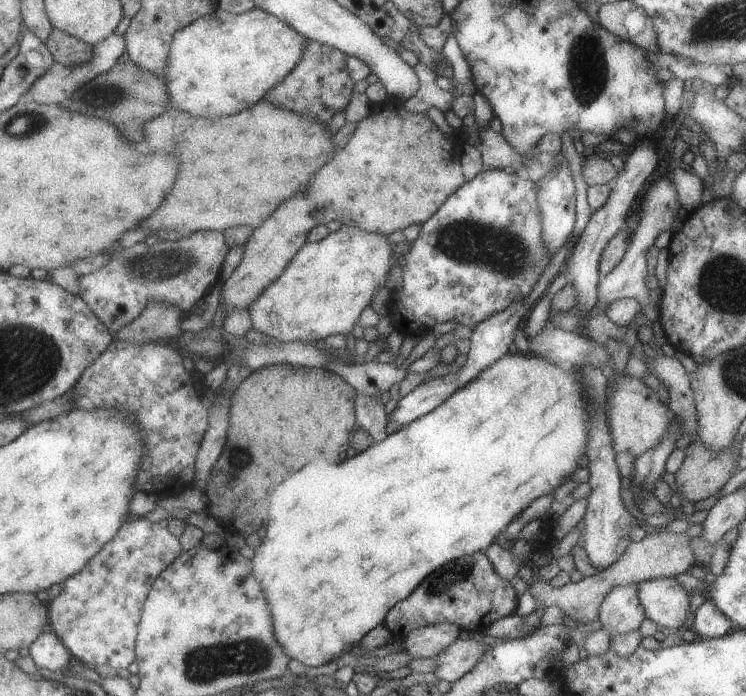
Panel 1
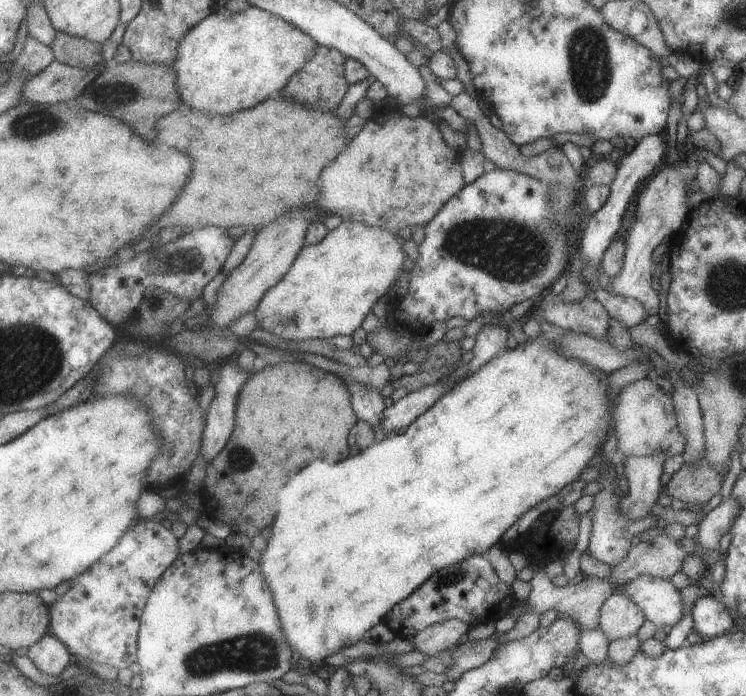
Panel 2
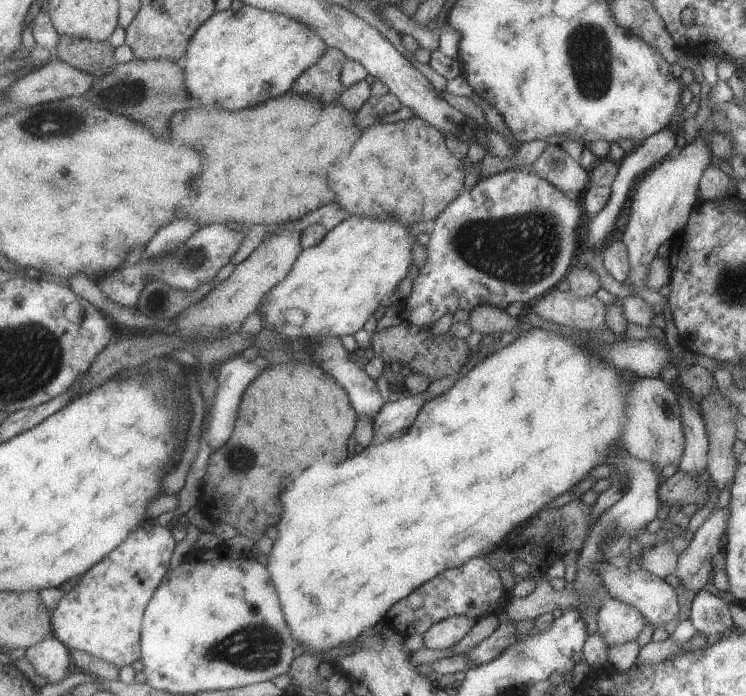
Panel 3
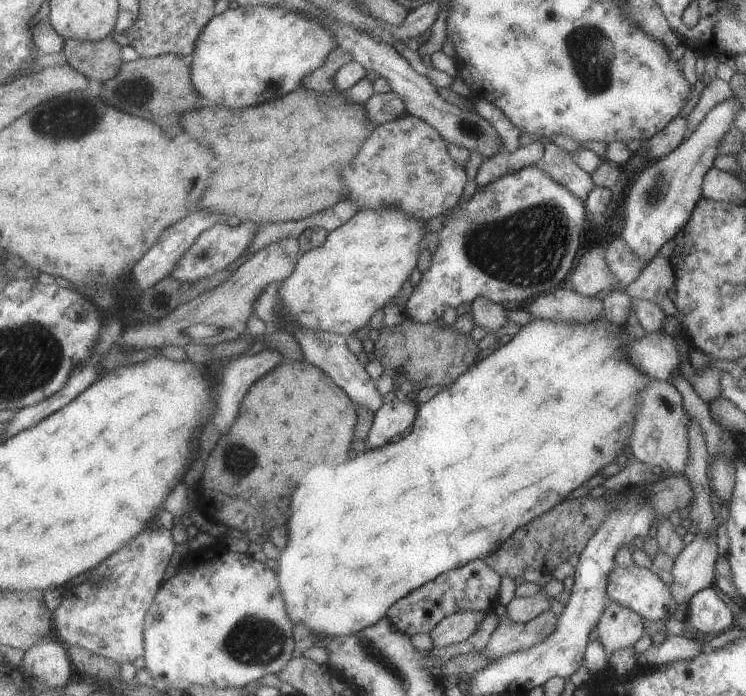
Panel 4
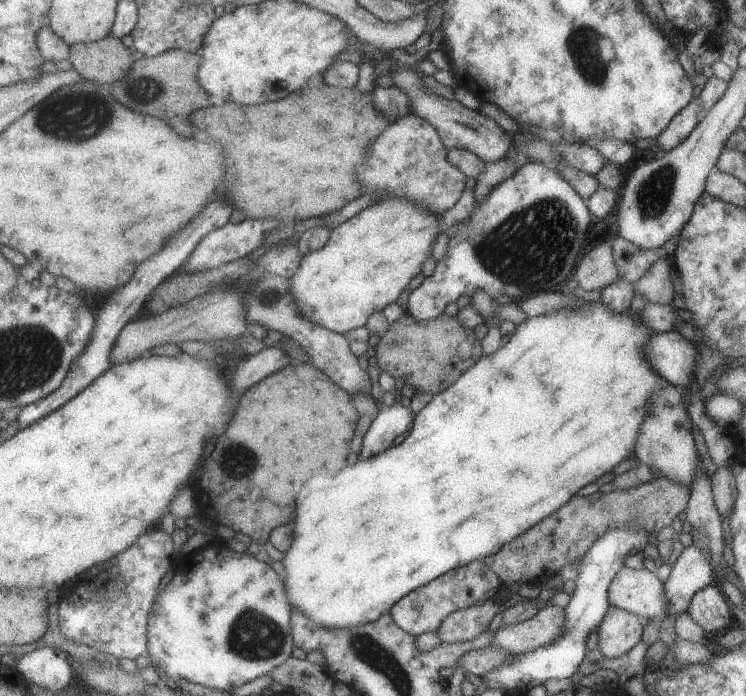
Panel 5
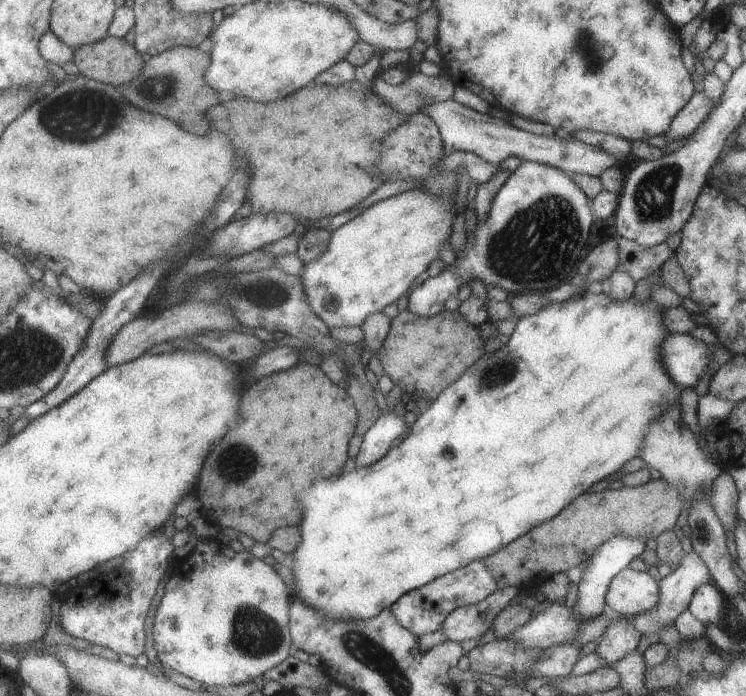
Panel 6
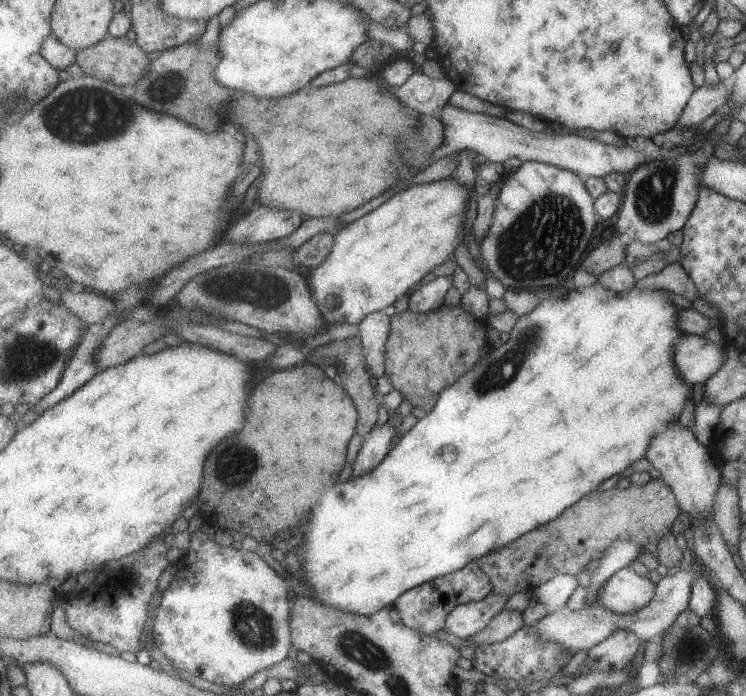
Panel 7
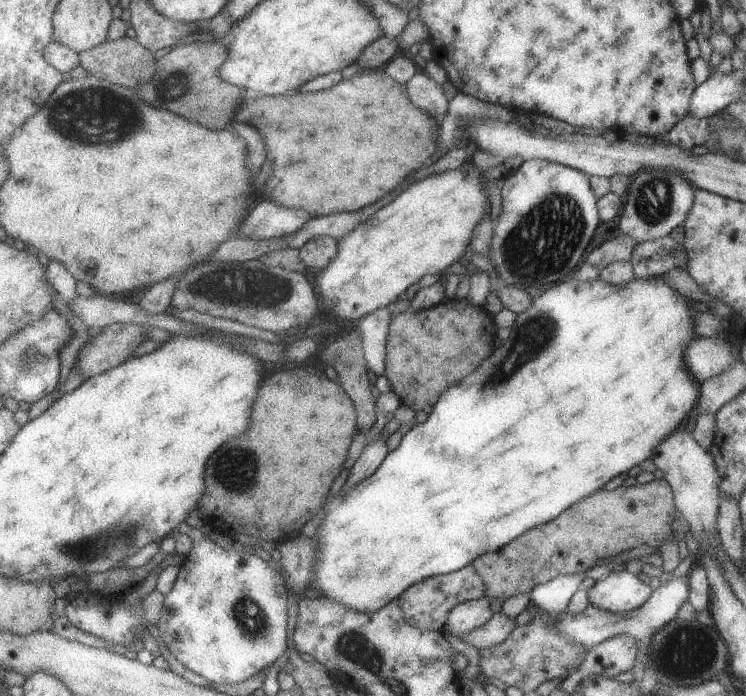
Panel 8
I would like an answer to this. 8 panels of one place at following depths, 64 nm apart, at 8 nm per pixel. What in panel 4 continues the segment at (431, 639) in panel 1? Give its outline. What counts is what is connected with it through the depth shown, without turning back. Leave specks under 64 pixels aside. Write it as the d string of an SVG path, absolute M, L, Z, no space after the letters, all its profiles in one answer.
M460 611L443 618L430 636L434 641L434 647L445 647L462 641L466 641L473 636L480 623L490 614L488 611Z

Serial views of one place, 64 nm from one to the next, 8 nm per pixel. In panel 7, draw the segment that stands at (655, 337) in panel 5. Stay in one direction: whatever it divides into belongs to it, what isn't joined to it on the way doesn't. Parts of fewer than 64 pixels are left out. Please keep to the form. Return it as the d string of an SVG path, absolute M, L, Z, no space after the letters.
M684 335L675 344L675 365L692 386L705 382L724 366L726 344L716 344L704 336Z

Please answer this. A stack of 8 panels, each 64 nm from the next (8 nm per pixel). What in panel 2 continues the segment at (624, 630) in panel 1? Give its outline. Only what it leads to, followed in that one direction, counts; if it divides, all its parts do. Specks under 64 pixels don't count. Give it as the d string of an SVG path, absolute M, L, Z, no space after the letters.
M623 591L612 592L601 606L599 629L608 637L609 642L612 642L636 635L646 619L643 610Z

